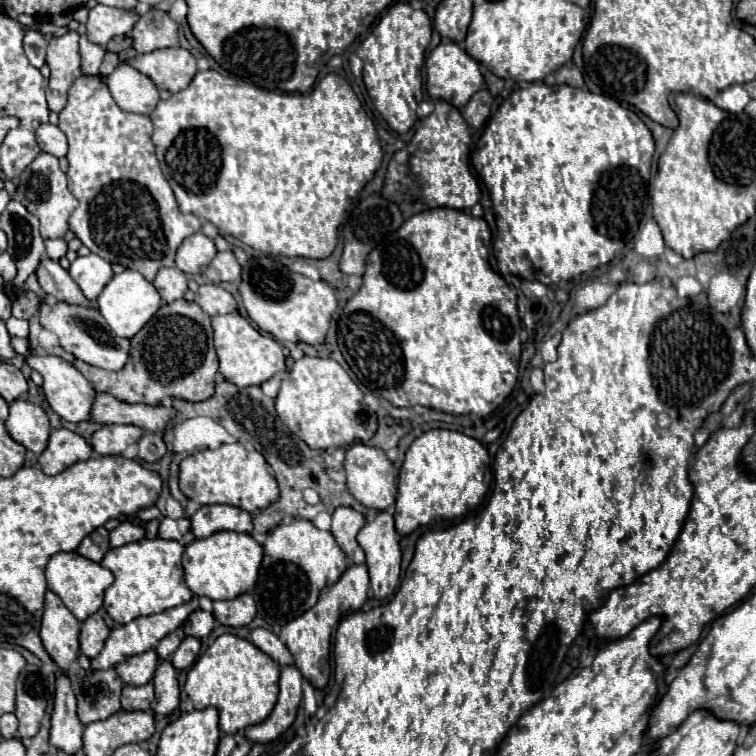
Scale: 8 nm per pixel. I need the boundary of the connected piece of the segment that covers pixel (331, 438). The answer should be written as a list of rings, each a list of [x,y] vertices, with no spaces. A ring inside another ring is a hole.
[[[298,359],[280,385],[280,393],[276,397],[276,411],[278,417],[282,417],[282,423],[312,449],[368,443],[378,429],[376,413],[368,409],[358,385],[334,359]]]

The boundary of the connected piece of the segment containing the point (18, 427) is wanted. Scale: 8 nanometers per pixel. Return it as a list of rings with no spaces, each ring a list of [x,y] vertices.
[[[16,399],[10,403],[10,415],[6,419],[6,431],[10,437],[24,445],[28,451],[34,451],[40,455],[48,445],[50,435],[50,423],[48,415],[42,407],[26,401]]]

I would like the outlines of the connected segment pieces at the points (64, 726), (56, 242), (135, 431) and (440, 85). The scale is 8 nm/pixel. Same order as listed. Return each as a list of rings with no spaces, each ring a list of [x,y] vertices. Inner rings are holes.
[[[58,671],[50,743],[66,755],[76,755],[82,749],[82,733],[84,725],[78,721],[76,715],[76,697],[72,685],[68,677],[62,671]]]
[[[46,239],[44,243],[46,243],[48,257],[54,259],[54,261],[58,261],[60,257],[64,257],[66,251],[68,251],[68,243],[64,239]]]
[[[102,425],[90,439],[90,445],[100,455],[120,455],[126,447],[138,443],[142,429],[134,425]]]
[[[440,43],[436,49],[430,51],[426,59],[426,91],[432,99],[444,99],[452,103],[456,109],[462,109],[468,99],[480,91],[484,79],[480,73],[478,63],[456,43]]]

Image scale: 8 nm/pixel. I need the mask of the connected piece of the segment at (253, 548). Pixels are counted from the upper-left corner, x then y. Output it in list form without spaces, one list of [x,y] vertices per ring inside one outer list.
[[[218,531],[208,539],[194,539],[182,557],[184,579],[194,595],[216,599],[234,599],[242,593],[250,593],[258,581],[264,549],[254,541],[250,533]]]

